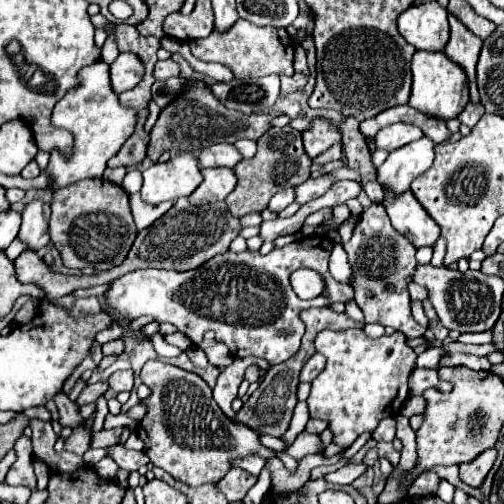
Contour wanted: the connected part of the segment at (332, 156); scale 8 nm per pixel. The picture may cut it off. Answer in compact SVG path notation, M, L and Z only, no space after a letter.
M335 143L327 153L325 153L325 156L318 156L315 159L312 159L312 162L314 164L318 165L324 165L331 161L340 160L343 159L343 153L341 153L341 143Z

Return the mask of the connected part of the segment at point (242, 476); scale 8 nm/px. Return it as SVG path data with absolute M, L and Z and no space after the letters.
M231 469L221 481L221 493L227 497L227 501L241 501L245 497L245 493L257 483L257 477L241 471L241 469Z

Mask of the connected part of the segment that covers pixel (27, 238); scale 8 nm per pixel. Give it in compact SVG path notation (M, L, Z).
M31 201L25 206L19 237L29 245L31 251L37 251L51 241L49 235L50 216L51 207L45 202Z

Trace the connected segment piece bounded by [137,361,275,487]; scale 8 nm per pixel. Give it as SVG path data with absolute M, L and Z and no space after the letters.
M147 361L141 369L141 379L153 393L145 399L149 411L145 419L139 421L137 435L143 439L143 451L151 463L175 479L197 487L201 483L219 481L231 469L231 459L251 453L265 459L275 457L275 451L259 443L259 435L253 429L233 423L223 415L213 399L211 387L199 375L161 361Z

